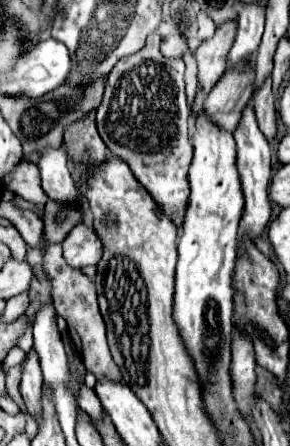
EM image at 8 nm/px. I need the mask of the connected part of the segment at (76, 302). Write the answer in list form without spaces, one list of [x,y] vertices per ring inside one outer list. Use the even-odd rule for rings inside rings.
[[[45,244],[45,256],[43,256],[43,272],[51,280],[51,296],[53,296],[53,306],[58,315],[67,320],[69,326],[69,336],[77,348],[77,352],[83,358],[83,364],[87,370],[91,370],[97,380],[121,380],[121,372],[117,364],[113,364],[113,358],[109,354],[107,346],[107,336],[105,336],[105,322],[97,306],[97,294],[95,294],[95,284],[77,268],[69,268],[61,256],[61,244]]]

